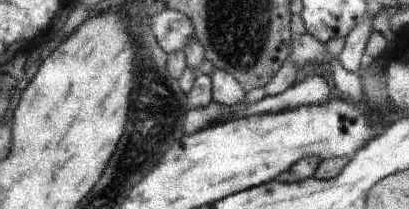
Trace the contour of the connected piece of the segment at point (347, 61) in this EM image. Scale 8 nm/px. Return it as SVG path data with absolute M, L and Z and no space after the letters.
M361 19L344 37L345 46L337 58L349 73L361 71L361 60L365 56L365 45L367 45L373 31L371 19Z

